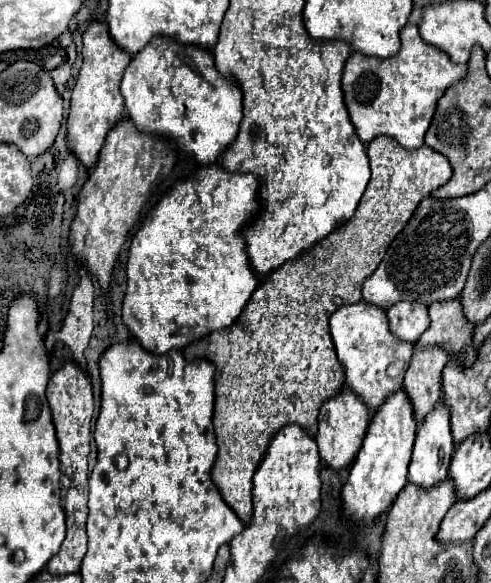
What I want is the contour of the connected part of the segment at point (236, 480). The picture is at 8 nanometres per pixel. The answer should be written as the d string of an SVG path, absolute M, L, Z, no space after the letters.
M378 136L366 146L366 154L370 158L372 178L354 218L336 228L324 240L320 240L320 244L306 250L300 258L282 264L274 272L266 274L232 326L208 334L204 340L198 340L196 344L184 348L184 356L188 360L208 360L216 366L214 430L218 458L212 468L212 480L218 486L224 502L234 510L234 514L238 514L244 526L250 522L252 516L252 478L262 464L268 442L288 424L298 424L308 436L314 436L318 430L318 412L322 404L332 396L338 396L344 386L344 370L336 358L336 350L328 330L330 316L338 308L362 300L364 280L370 278L372 272L378 268L390 242L406 226L420 200L430 196L432 190L446 184L452 176L450 162L426 144L416 150L406 150L396 140L390 140L388 136Z

